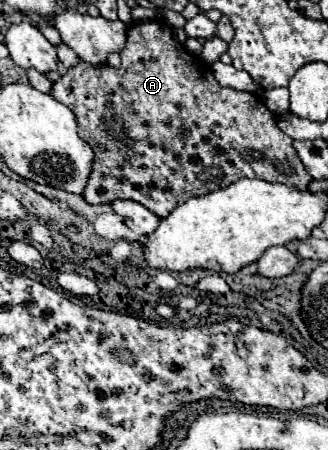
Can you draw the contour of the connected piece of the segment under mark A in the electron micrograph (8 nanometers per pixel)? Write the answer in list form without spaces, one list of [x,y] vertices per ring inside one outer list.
[[[160,18],[132,26],[120,56],[120,70],[108,64],[90,66],[88,62],[80,62],[52,88],[52,96],[76,114],[80,136],[96,154],[94,170],[84,190],[86,202],[108,204],[116,198],[128,198],[164,218],[188,198],[226,188],[240,178],[260,178],[298,190],[308,188],[312,176],[300,162],[292,138],[276,126],[276,116],[256,94],[222,88],[212,70],[204,62],[200,64],[200,60],[174,38],[174,30],[162,26]]]

